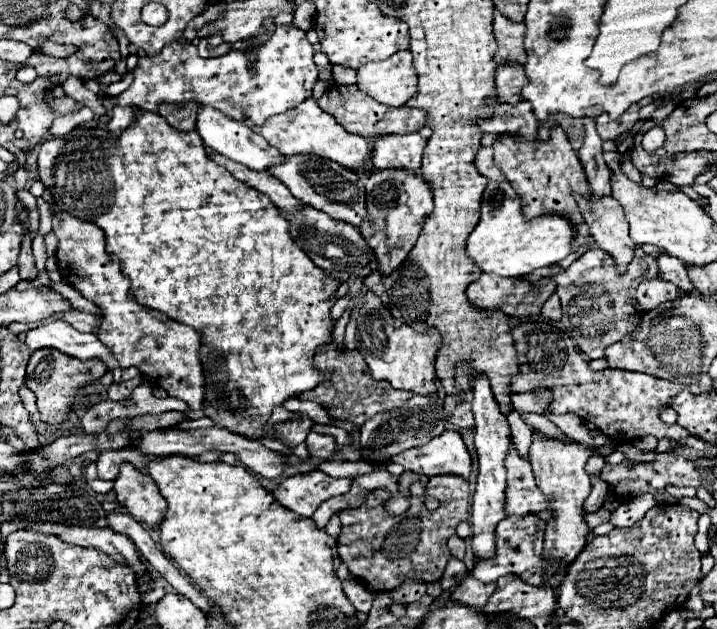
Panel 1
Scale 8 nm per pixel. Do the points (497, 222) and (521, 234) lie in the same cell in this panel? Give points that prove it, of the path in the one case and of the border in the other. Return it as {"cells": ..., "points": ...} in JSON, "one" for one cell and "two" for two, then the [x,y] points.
{"cells":"one","points":[[509,229]]}

